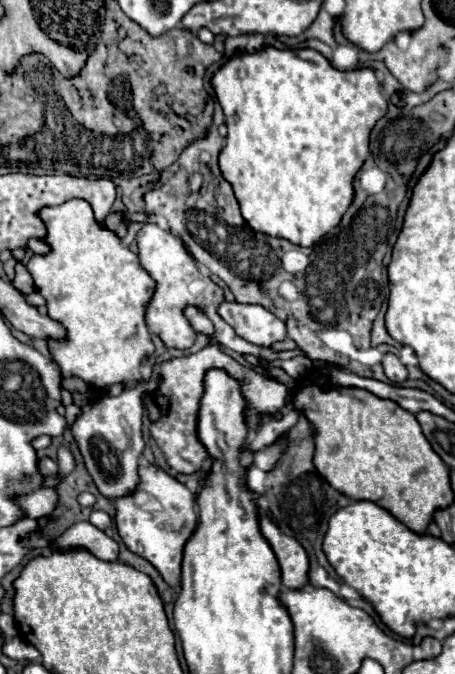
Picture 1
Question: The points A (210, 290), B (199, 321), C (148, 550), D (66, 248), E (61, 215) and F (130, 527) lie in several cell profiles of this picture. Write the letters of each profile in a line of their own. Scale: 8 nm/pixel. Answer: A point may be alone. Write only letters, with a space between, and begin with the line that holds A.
A
B
C F
D E

